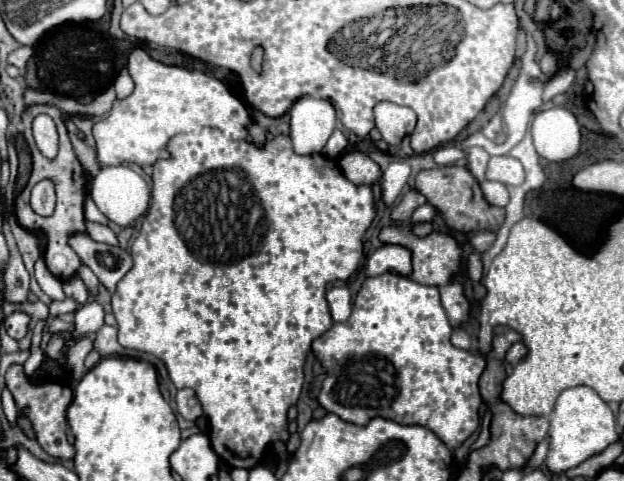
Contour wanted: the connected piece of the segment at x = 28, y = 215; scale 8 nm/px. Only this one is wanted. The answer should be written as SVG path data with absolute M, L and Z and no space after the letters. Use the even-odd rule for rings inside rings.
M38 104L38 106L30 106L24 110L22 114L22 122L24 122L24 138L30 146L30 152L32 152L32 160L34 160L34 166L32 166L32 174L30 174L30 180L26 184L26 188L22 190L22 194L16 198L16 218L18 222L24 226L24 228L30 228L34 232L42 232L46 238L48 238L48 270L62 282L68 282L76 270L80 268L82 260L80 256L70 248L68 244L68 238L72 234L84 234L86 232L86 218L84 218L84 200L86 200L86 184L88 184L88 172L84 170L84 166L80 164L80 160L76 158L74 150L72 150L72 144L70 144L70 138L68 138L68 130L66 130L66 124L64 124L64 118L62 118L62 112L54 106L44 106L44 104ZM38 114L48 114L54 122L56 122L56 128L58 128L58 138L60 138L60 150L58 150L58 156L56 160L48 160L40 154L40 150L36 148L34 144L34 138L32 138L32 130L30 130L30 124L32 120L38 116ZM42 178L52 178L56 182L56 208L54 208L54 214L44 218L44 216L38 216L32 206L30 206L30 190L38 184L38 180Z

